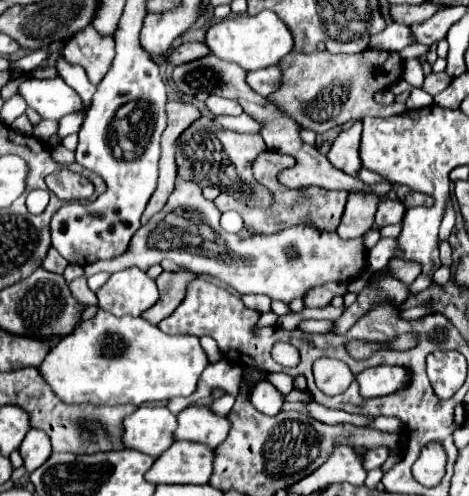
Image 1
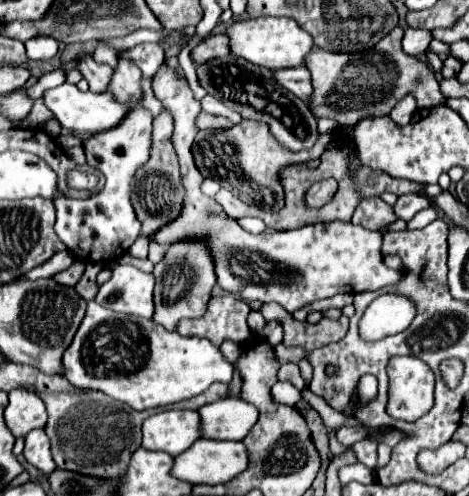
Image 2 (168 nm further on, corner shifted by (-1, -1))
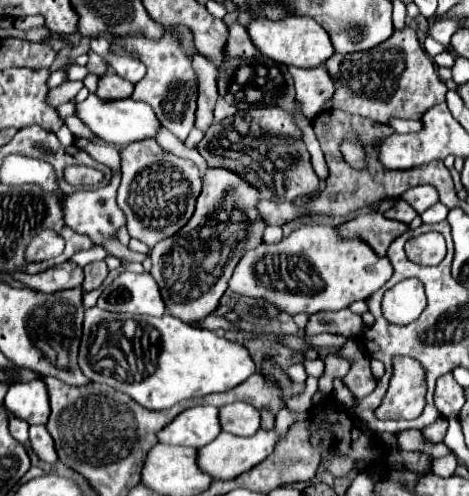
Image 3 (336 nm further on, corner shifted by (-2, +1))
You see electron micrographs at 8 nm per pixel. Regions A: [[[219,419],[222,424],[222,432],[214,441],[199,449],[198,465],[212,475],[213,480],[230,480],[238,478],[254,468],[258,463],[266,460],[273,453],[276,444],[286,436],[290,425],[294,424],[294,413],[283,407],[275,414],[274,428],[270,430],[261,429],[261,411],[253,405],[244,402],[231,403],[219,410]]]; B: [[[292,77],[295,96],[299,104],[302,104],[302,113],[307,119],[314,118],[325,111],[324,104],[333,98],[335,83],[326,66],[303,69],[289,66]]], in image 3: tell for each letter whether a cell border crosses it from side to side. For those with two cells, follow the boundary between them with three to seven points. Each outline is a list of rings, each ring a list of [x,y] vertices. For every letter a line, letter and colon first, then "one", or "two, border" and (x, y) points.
A: two, border (260, 429), (250, 436), (242, 436), (222, 430)
B: one

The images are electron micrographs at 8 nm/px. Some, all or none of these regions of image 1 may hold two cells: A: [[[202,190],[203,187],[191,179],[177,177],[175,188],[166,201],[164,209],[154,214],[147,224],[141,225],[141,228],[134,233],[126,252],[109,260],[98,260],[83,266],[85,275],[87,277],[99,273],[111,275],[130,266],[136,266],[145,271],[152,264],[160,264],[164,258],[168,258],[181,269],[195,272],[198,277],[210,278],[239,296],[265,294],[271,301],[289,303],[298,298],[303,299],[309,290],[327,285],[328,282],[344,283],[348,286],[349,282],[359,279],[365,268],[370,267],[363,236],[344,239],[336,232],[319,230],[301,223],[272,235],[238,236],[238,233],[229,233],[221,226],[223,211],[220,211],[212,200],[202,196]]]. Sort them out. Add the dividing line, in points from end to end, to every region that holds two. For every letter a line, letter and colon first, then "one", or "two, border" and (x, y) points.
A: one

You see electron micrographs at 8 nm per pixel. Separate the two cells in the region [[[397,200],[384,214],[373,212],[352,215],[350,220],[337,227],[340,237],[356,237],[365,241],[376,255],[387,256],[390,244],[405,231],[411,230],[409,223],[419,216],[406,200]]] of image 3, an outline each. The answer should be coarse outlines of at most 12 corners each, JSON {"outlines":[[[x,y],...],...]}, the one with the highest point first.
{"outlines":[[[397,198],[383,214],[386,218],[409,224],[419,216],[406,200]],[[373,212],[337,227],[341,238],[365,241],[380,257],[411,230]]]}

